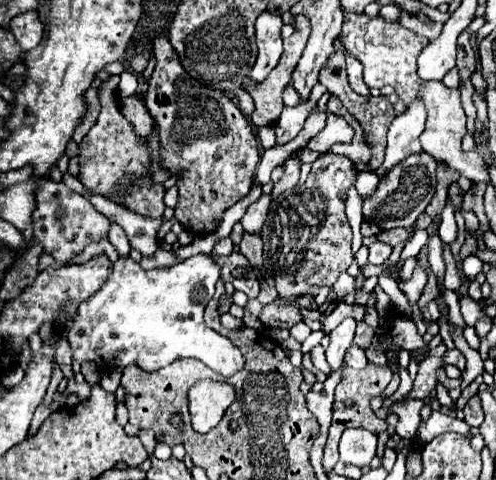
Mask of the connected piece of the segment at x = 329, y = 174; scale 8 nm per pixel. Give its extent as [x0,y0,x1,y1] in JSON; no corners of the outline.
[264,152,360,298]

